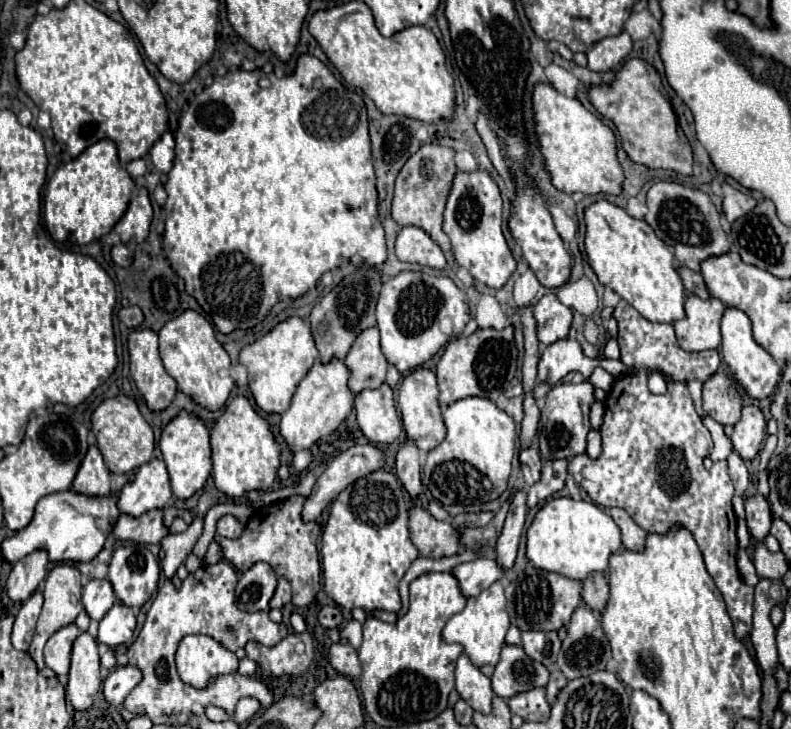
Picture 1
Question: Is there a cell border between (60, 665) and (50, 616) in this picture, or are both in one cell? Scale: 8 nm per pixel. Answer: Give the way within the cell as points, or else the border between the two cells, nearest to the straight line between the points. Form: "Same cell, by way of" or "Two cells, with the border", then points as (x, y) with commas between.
Two cells, with the border (46, 666), (43, 649), (49, 637), (55, 631), (61, 629), (61, 627), (75, 622)

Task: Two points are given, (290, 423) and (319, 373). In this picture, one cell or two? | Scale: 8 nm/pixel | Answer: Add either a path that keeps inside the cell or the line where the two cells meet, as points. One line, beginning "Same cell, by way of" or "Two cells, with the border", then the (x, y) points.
Same cell, by way of (301, 399)

